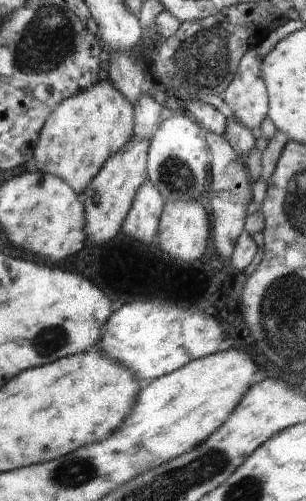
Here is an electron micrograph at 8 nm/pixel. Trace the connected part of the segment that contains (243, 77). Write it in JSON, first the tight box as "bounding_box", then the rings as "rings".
{"bounding_box":[221,45,269,132],"rings":[[[257,45],[253,46],[242,57],[234,79],[221,95],[226,113],[250,132],[261,127],[269,111],[261,59],[257,55]]]}

